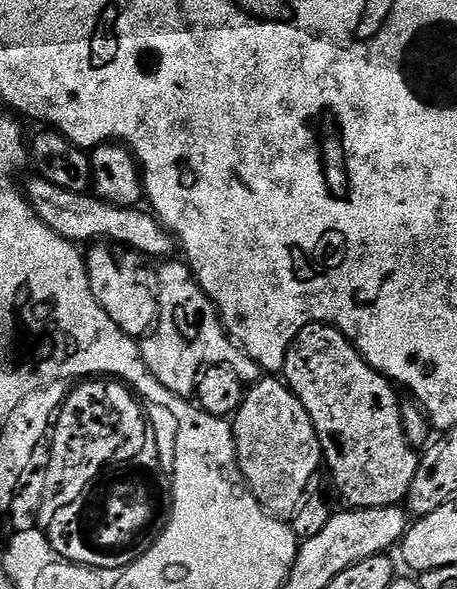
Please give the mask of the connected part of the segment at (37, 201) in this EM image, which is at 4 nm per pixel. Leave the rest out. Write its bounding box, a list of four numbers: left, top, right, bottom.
[24,174,176,258]

